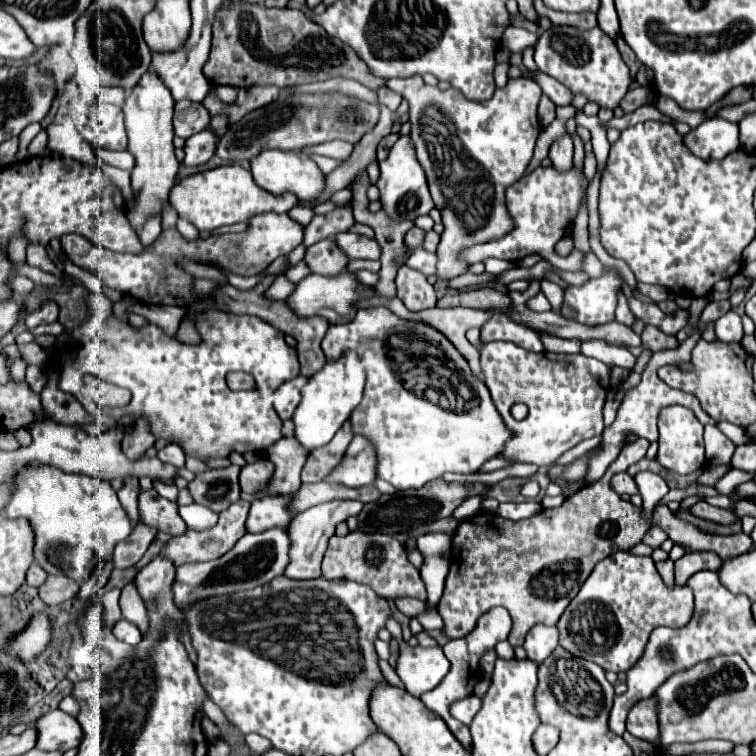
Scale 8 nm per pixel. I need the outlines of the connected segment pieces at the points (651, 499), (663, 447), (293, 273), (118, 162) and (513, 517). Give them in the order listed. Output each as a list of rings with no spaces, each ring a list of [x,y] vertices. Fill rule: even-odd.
[[[640,471],[640,473],[636,473],[634,481],[636,481],[636,487],[638,487],[638,491],[640,491],[648,511],[668,493],[666,481],[660,475],[652,473],[652,471]]]
[[[672,405],[660,411],[660,419],[658,419],[658,429],[660,429],[660,449],[656,459],[660,461],[662,467],[676,471],[676,473],[692,473],[696,469],[702,469],[706,465],[704,459],[704,439],[702,439],[702,431],[704,425],[696,419],[696,415],[682,405]]]
[[[298,261],[292,269],[288,269],[286,277],[292,281],[292,283],[300,283],[304,277],[310,275],[310,269],[308,269],[308,263],[306,261]]]
[[[102,148],[94,149],[95,156],[102,164],[108,164],[116,168],[132,171],[135,165],[133,155],[125,151],[112,151]]]
[[[524,501],[524,503],[500,503],[500,507],[496,509],[496,515],[504,517],[504,519],[510,519],[510,521],[518,521],[518,519],[524,519],[526,515],[530,513],[536,513],[540,511],[542,505],[536,503],[536,501]]]

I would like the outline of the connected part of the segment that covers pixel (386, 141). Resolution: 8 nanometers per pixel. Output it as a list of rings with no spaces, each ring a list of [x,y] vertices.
[[[386,135],[386,137],[378,143],[378,161],[384,161],[384,159],[388,157],[388,151],[390,151],[390,147],[396,143],[396,139],[398,139],[398,135]]]

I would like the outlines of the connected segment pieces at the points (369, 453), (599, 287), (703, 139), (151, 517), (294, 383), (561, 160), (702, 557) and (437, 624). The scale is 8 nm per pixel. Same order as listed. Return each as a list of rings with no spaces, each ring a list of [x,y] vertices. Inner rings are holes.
[[[356,435],[342,459],[342,463],[328,475],[328,481],[346,487],[364,487],[376,481],[376,449],[374,445]]]
[[[606,269],[600,279],[590,279],[582,287],[568,287],[564,303],[576,309],[576,321],[584,325],[602,325],[614,321],[616,293],[622,285],[622,277],[616,269]]]
[[[712,117],[684,135],[686,147],[702,159],[722,159],[738,145],[738,125],[726,119]]]
[[[154,489],[142,491],[138,501],[140,501],[140,517],[146,525],[174,537],[182,535],[188,529],[182,517],[178,515],[178,505],[174,501],[160,497]]]
[[[298,375],[286,383],[282,383],[278,387],[278,391],[274,393],[274,409],[280,415],[280,419],[290,419],[300,403],[300,389],[304,387],[308,379]]]
[[[568,135],[560,137],[552,147],[550,147],[550,161],[552,161],[552,167],[560,173],[564,171],[570,171],[572,169],[572,139]]]
[[[692,551],[686,553],[684,557],[680,557],[674,565],[676,565],[676,583],[684,585],[694,573],[698,571],[716,571],[720,569],[720,557],[716,553],[708,553],[708,551]]]
[[[426,602],[426,605],[430,607],[427,612],[418,615],[416,618],[423,626],[425,630],[440,630],[444,626],[443,619],[439,615],[437,609],[434,605],[429,602]]]

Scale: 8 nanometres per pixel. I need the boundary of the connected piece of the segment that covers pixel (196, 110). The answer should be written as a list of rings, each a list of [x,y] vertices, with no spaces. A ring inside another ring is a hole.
[[[182,99],[174,107],[174,133],[182,139],[188,139],[194,133],[206,129],[210,125],[210,119],[212,117],[202,103]]]

